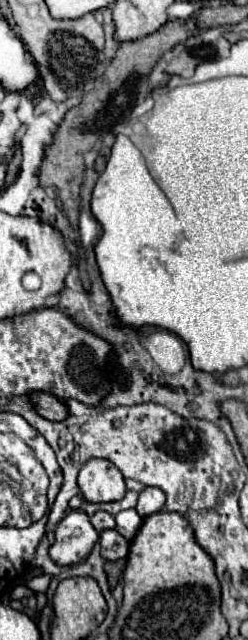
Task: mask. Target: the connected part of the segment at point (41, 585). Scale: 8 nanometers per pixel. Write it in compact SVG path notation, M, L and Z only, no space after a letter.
M49 574L39 576L39 578L32 578L29 580L29 584L27 584L27 586L29 586L34 593L46 593L49 588L49 582L51 582L51 578L53 578L53 576L49 576Z

